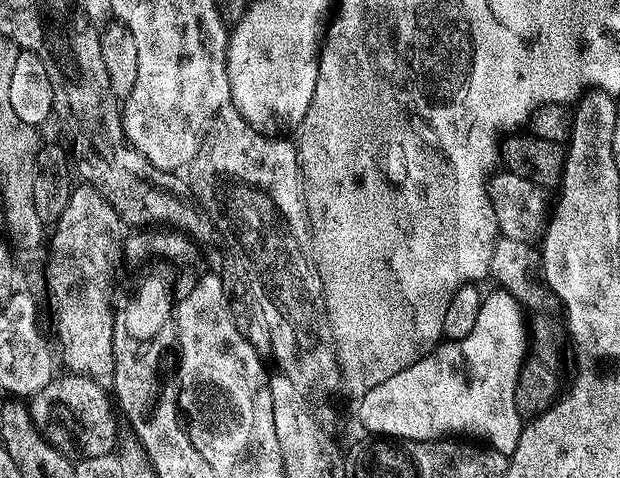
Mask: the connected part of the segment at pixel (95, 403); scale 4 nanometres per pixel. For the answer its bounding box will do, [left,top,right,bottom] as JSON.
[27,373,118,456]

